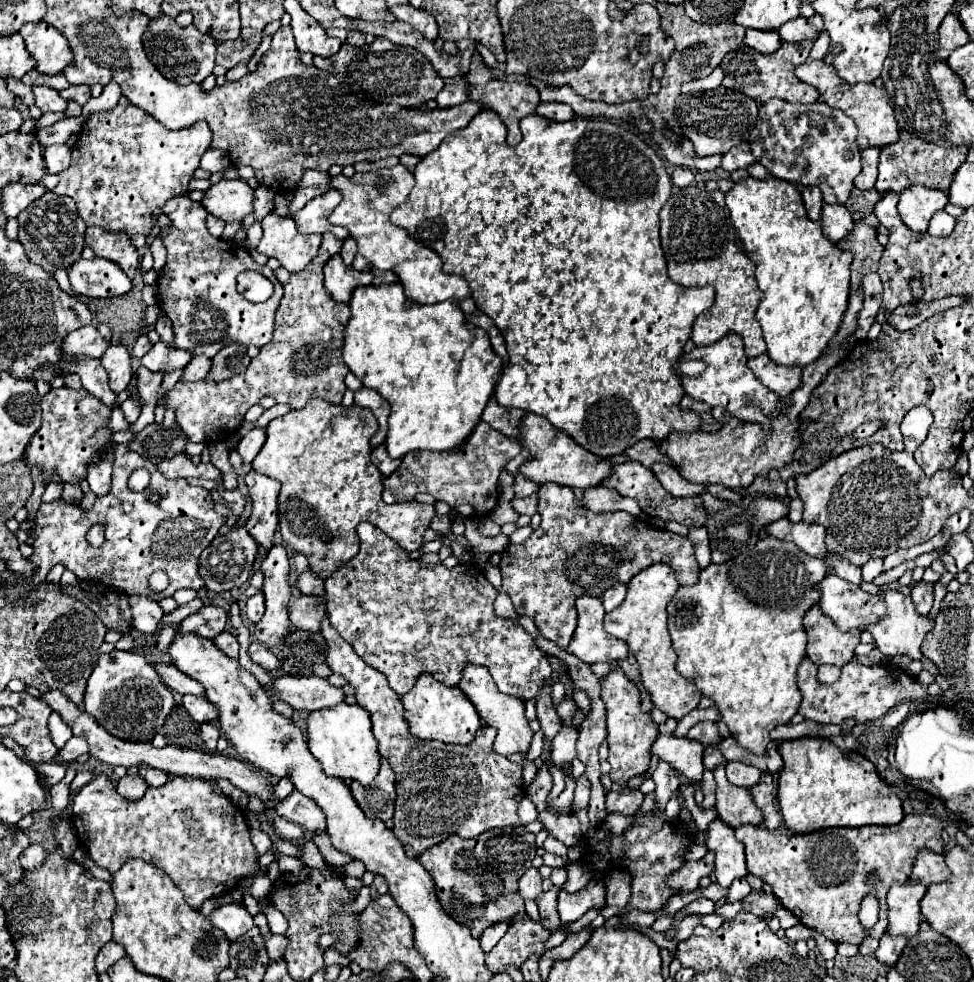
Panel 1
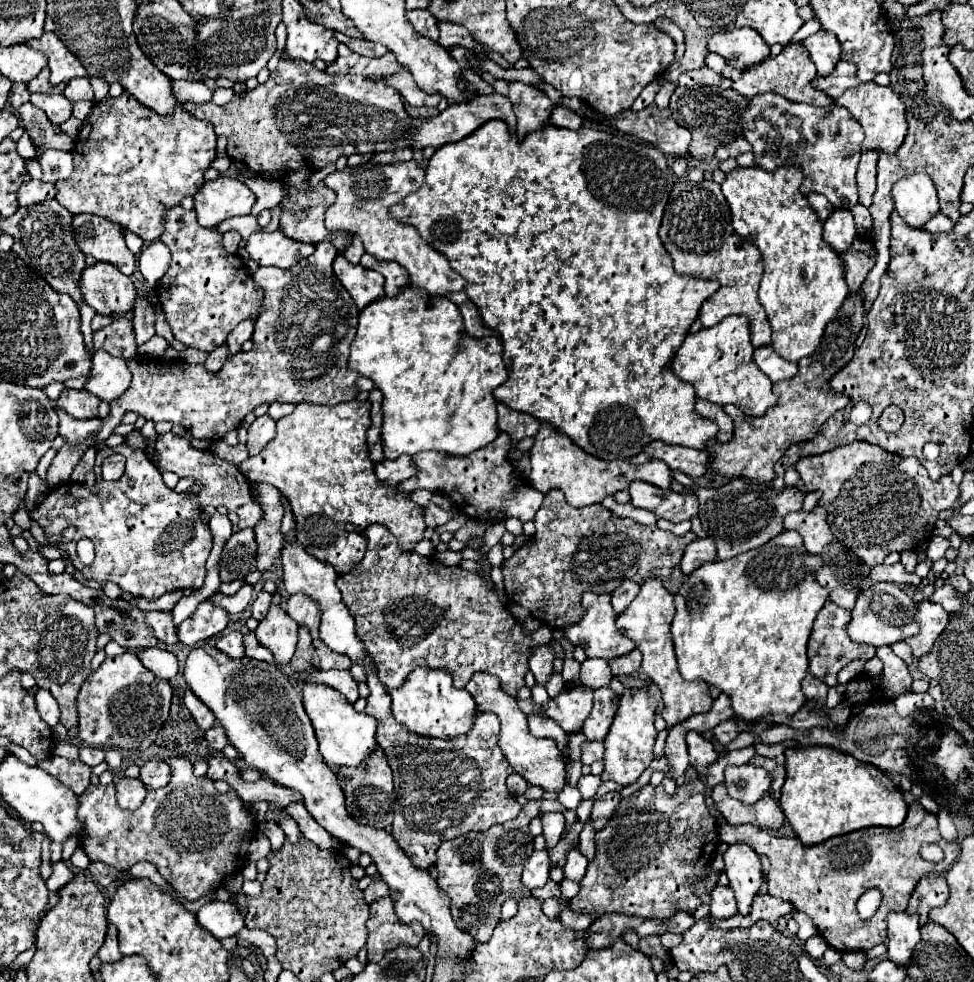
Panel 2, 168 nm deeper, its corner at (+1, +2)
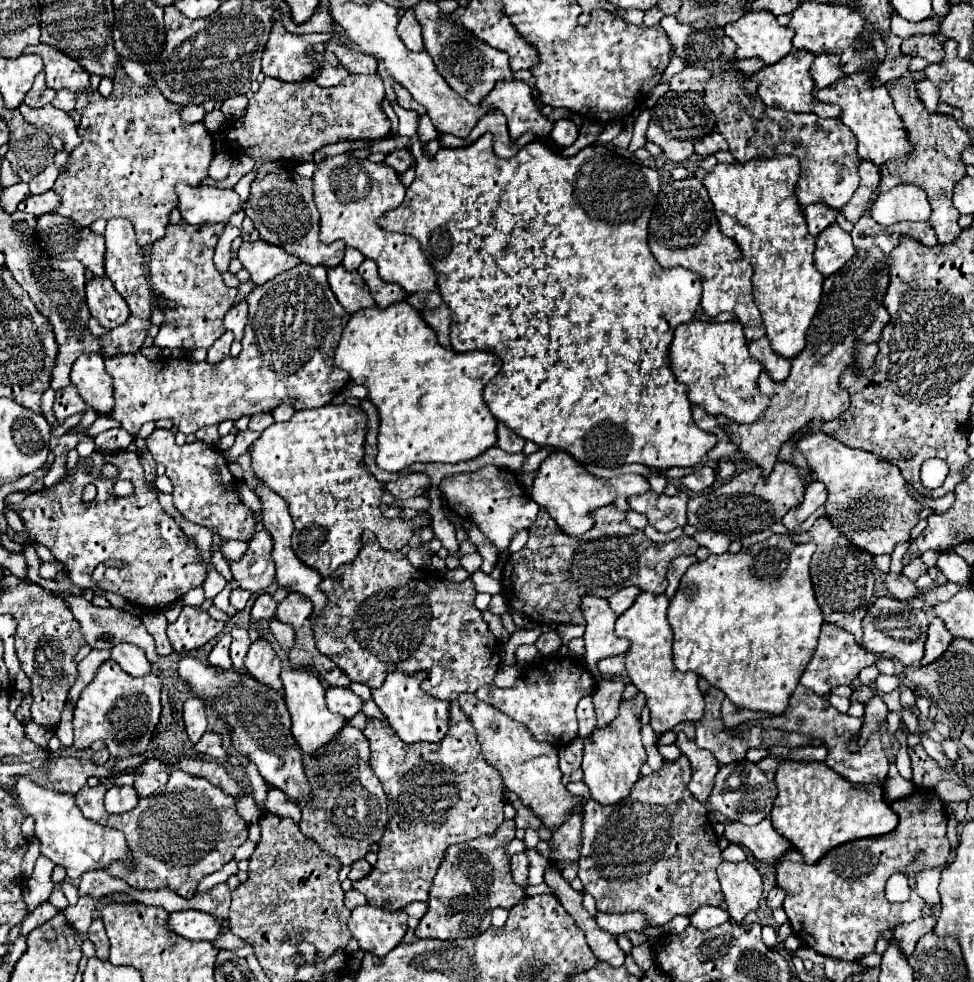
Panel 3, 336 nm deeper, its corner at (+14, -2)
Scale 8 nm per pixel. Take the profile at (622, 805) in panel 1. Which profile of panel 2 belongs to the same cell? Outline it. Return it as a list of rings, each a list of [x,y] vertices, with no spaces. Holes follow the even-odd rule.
[[[607,793],[603,797],[599,797],[593,805],[593,813],[591,813],[591,819],[593,819],[593,827],[599,831],[607,825],[607,821],[611,819],[613,811],[617,809],[617,803],[621,801],[621,795],[619,793]]]

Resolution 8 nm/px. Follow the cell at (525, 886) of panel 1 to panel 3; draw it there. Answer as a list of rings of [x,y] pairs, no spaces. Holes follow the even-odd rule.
[[[516,853],[516,855],[512,855],[510,857],[510,869],[512,869],[512,879],[518,883],[518,885],[522,885],[522,887],[526,887],[526,879],[528,879],[528,857],[526,857],[526,853]]]

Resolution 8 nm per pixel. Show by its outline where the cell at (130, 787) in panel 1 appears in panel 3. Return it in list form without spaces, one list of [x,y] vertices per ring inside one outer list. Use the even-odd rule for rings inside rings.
[[[110,787],[106,793],[106,809],[110,813],[132,811],[138,805],[138,795],[134,787]]]

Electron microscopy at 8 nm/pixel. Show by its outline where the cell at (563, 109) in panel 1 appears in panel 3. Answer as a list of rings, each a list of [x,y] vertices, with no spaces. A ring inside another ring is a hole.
[[[562,119],[554,123],[554,129],[550,133],[550,139],[558,147],[570,147],[578,139],[578,127],[570,119]]]

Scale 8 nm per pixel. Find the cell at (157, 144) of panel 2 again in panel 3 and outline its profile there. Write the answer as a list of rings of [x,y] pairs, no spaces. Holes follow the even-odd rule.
[[[116,71],[116,79],[114,79],[114,89],[110,93],[110,97],[102,97],[98,91],[90,91],[90,93],[78,93],[78,105],[76,109],[82,113],[82,121],[78,125],[78,135],[82,137],[82,145],[76,147],[72,153],[70,153],[70,161],[66,165],[64,171],[60,171],[58,179],[56,179],[56,185],[54,185],[54,191],[62,197],[62,205],[56,209],[58,215],[62,217],[68,217],[84,227],[88,227],[92,221],[96,219],[112,219],[112,217],[126,217],[134,223],[136,227],[136,235],[138,235],[138,243],[142,247],[150,247],[154,241],[162,239],[166,235],[166,227],[168,227],[168,217],[170,217],[170,211],[178,205],[178,195],[174,191],[176,183],[178,181],[184,181],[188,185],[200,185],[206,177],[208,177],[208,165],[214,157],[214,139],[210,135],[210,131],[206,129],[204,123],[186,123],[182,121],[180,117],[180,105],[174,105],[172,101],[168,101],[154,85],[150,87],[142,87],[142,85],[136,85],[124,71]]]

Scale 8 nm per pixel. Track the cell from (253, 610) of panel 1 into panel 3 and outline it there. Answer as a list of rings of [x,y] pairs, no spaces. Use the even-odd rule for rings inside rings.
[[[260,593],[258,599],[254,601],[254,607],[252,607],[252,621],[262,621],[262,619],[270,619],[276,615],[276,607],[278,607],[278,601],[272,599],[272,595],[268,593]]]

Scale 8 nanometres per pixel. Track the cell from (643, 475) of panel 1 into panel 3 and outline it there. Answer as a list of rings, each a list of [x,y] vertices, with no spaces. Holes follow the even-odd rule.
[[[648,489],[642,495],[630,497],[630,507],[638,513],[644,513],[650,521],[650,525],[662,533],[668,533],[676,527],[686,525],[686,505],[688,505],[688,493],[680,491],[674,497],[654,493]]]

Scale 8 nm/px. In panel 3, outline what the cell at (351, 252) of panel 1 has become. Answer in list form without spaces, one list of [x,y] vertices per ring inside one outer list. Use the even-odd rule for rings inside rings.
[[[346,247],[346,255],[344,255],[342,265],[344,265],[348,271],[356,271],[364,259],[366,259],[366,257],[364,257],[360,251],[356,251],[356,249],[352,249],[352,247]]]

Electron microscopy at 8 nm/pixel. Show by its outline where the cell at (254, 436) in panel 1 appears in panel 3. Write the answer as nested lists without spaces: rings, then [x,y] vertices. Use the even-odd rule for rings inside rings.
[[[262,411],[262,413],[256,413],[256,415],[252,415],[250,417],[250,425],[248,425],[248,429],[250,431],[258,431],[258,433],[262,433],[266,427],[270,427],[274,423],[274,419],[272,419],[272,413],[270,411]]]

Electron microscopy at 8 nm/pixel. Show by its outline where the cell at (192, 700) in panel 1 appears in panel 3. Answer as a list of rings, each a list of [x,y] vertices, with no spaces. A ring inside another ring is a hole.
[[[188,699],[184,703],[184,723],[186,723],[186,733],[188,733],[190,741],[198,743],[200,737],[208,729],[204,701],[200,701],[200,699]]]

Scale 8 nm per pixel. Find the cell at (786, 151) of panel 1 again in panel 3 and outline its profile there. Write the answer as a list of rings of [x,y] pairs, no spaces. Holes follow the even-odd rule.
[[[724,67],[712,71],[712,79],[704,85],[704,103],[708,111],[716,117],[716,127],[730,145],[730,153],[736,161],[750,161],[756,157],[776,157],[776,155],[796,155],[800,159],[800,181],[796,189],[798,203],[802,207],[812,203],[824,203],[834,209],[842,209],[854,195],[860,185],[858,175],[858,153],[856,137],[840,119],[822,119],[814,113],[792,113],[784,109],[766,107],[758,95],[752,95],[748,89],[736,89],[736,81],[750,83],[742,71],[734,67]],[[720,81],[726,83],[724,89],[724,109],[720,109]]]

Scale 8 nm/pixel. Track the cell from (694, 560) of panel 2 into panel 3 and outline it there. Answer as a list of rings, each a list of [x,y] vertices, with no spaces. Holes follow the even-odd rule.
[[[690,555],[690,557],[676,557],[672,563],[670,563],[670,567],[668,567],[668,589],[666,589],[666,597],[668,599],[672,599],[672,595],[676,593],[676,589],[678,589],[678,585],[680,585],[680,579],[682,579],[682,575],[686,573],[686,569],[690,567],[690,565],[694,565],[698,559],[694,557],[694,555]]]

